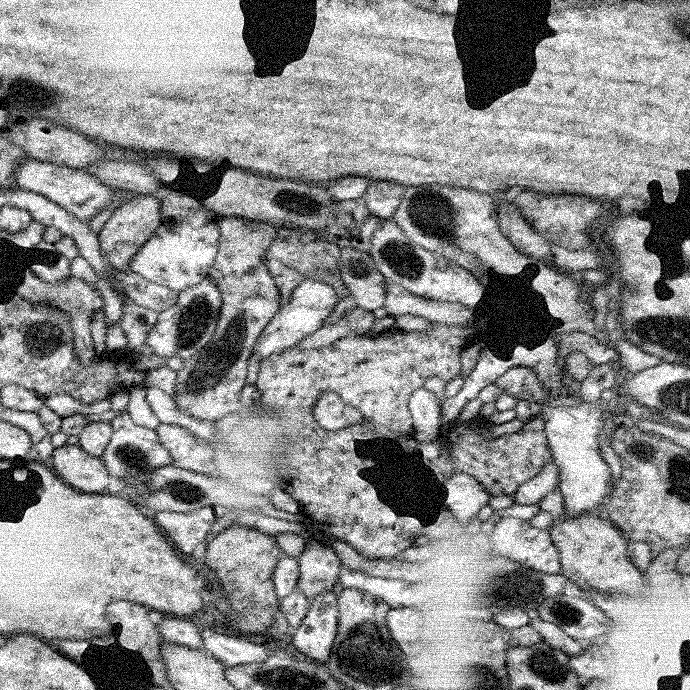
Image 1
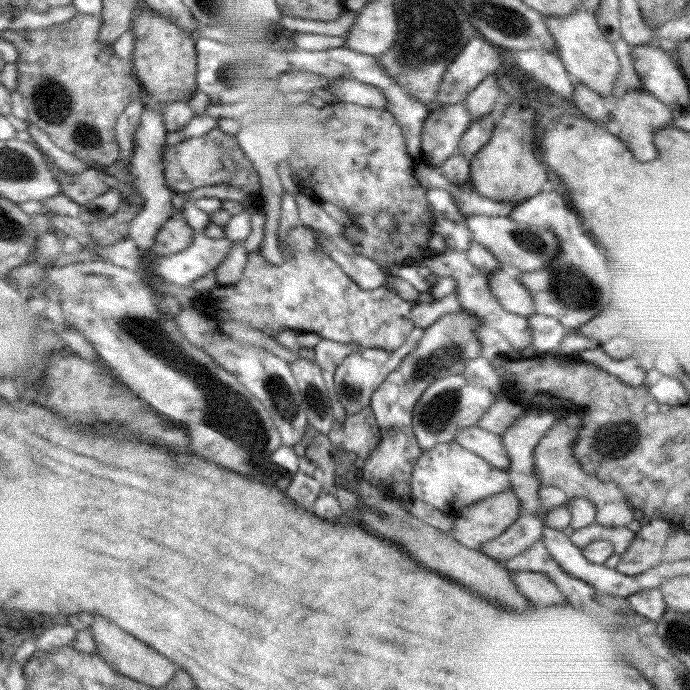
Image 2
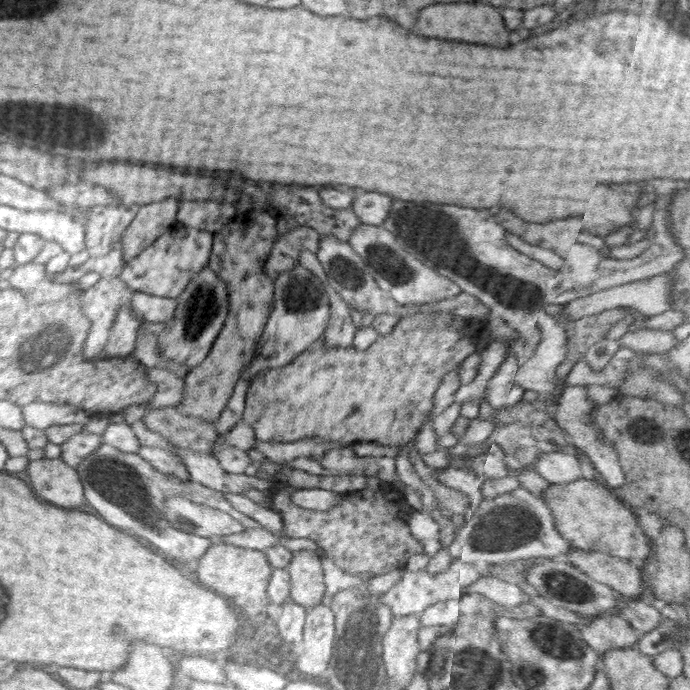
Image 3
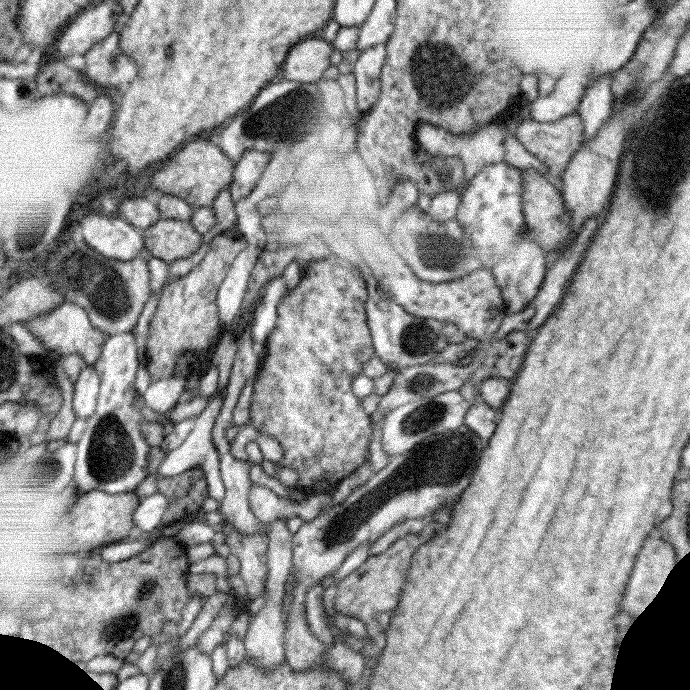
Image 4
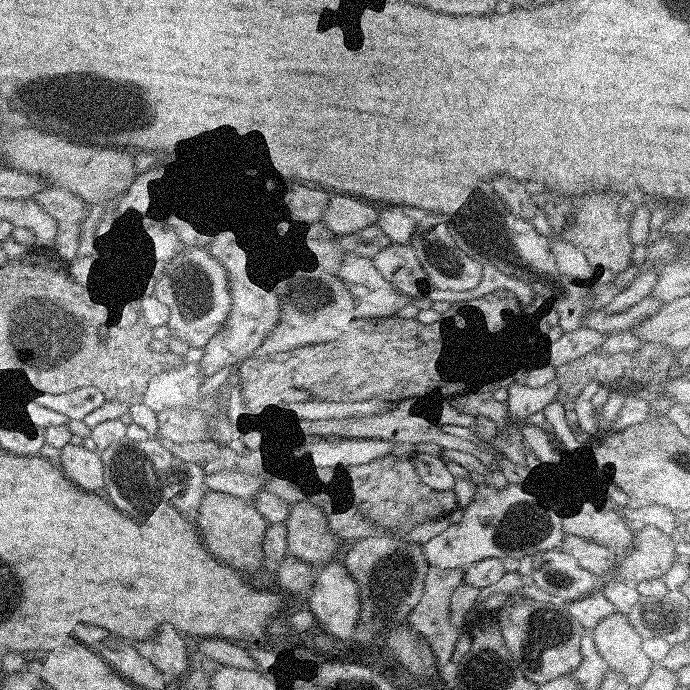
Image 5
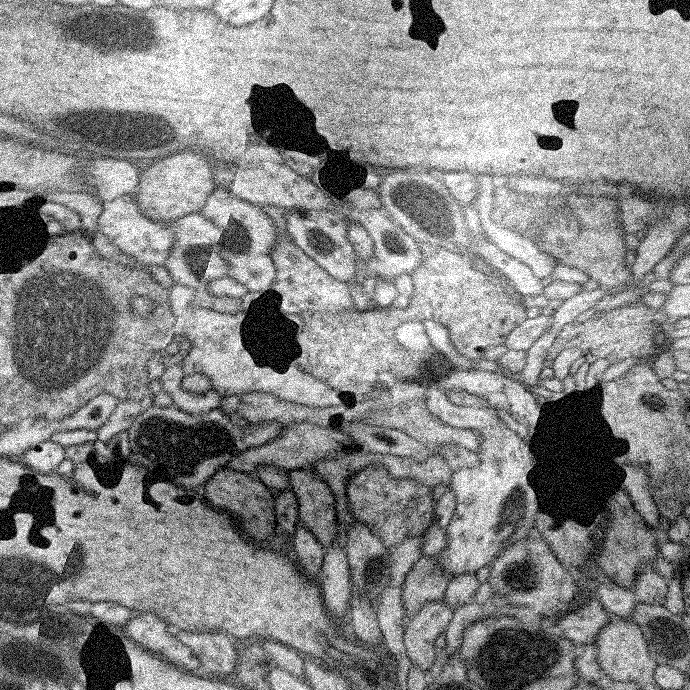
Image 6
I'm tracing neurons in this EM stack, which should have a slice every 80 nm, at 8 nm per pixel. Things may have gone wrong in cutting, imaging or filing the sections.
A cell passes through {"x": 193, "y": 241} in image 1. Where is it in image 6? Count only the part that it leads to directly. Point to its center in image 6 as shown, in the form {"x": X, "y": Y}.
{"x": 146, "y": 241}

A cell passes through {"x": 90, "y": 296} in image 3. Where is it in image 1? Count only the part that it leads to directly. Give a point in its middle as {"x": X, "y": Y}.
{"x": 74, "y": 297}

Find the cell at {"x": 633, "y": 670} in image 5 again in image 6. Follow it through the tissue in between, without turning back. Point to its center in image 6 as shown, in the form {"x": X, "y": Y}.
{"x": 625, "y": 654}

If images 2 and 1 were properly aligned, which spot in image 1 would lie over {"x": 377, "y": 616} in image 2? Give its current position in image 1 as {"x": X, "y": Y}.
{"x": 270, "y": 109}

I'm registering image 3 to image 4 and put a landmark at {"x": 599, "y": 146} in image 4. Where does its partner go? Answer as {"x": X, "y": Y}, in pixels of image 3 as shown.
{"x": 92, "y": 183}

